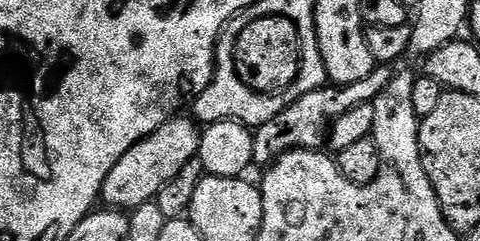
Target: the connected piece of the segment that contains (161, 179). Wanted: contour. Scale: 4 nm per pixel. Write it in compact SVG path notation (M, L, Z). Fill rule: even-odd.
M184 117L171 118L159 126L150 136L134 144L134 148L130 148L130 152L126 152L126 156L122 156L114 168L110 168L110 176L106 176L104 187L100 190L100 198L105 207L131 212L153 201L156 193L166 188L166 184L170 184L170 180L182 172L182 167L199 155L201 127L191 117Z

